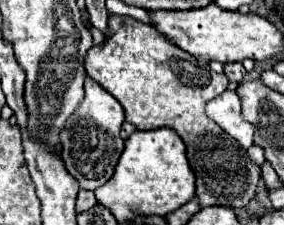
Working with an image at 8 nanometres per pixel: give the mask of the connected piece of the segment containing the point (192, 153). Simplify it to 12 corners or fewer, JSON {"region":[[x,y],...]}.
{"region":[[110,16],[88,76],[138,130],[180,134],[200,206],[240,208],[260,168],[204,114],[228,78]]}

